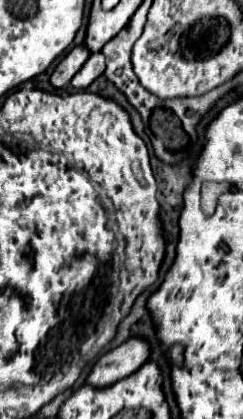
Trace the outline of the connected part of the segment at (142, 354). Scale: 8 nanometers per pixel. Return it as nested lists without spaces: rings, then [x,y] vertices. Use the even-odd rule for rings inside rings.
[[[131,337],[125,343],[101,355],[97,363],[91,367],[91,373],[87,375],[85,383],[97,389],[109,387],[119,379],[133,375],[147,361],[147,357],[149,357],[149,343],[139,337]]]

